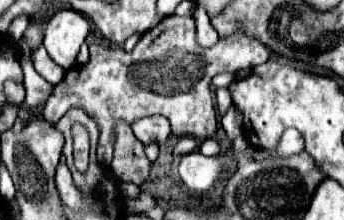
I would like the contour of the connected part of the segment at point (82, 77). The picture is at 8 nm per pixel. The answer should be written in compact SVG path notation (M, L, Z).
M164 17L156 29L144 33L138 41L138 47L132 53L126 53L120 47L108 49L102 45L90 45L90 61L86 65L72 67L64 79L54 87L52 97L44 105L42 113L44 119L56 123L68 109L82 107L100 127L100 141L98 141L98 159L102 165L110 165L112 161L112 123L116 119L124 119L128 123L148 117L148 115L162 115L170 121L172 135L192 135L192 137L212 137L218 127L216 109L212 103L210 93L210 79L218 73L236 73L240 69L252 69L264 61L268 61L270 51L256 39L248 39L244 33L236 33L232 37L220 39L212 49L202 49L194 39L194 19L192 17Z

